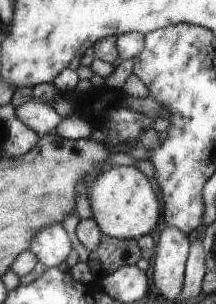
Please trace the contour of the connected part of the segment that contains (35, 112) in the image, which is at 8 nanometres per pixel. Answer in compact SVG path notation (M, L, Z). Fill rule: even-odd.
M29 100L21 105L17 111L18 117L32 130L35 130L40 138L47 133L54 132L57 125L64 119L55 112L53 106L37 103L37 101Z

